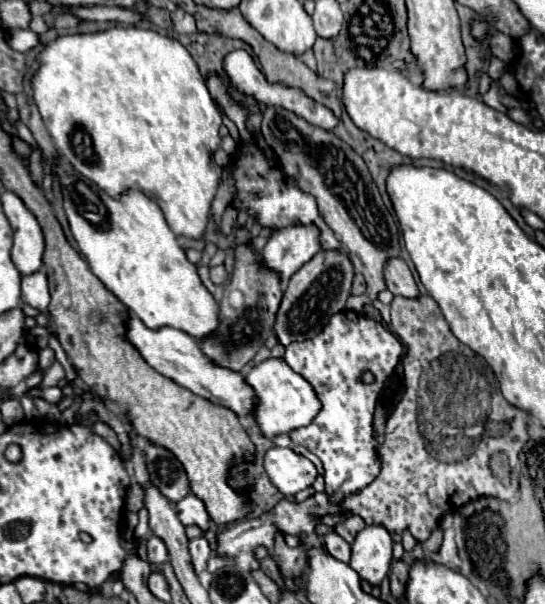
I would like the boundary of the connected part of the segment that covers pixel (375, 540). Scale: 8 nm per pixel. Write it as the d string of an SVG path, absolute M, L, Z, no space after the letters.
M366 526L356 534L352 544L350 568L372 586L380 586L390 570L392 560L392 538L382 526Z

